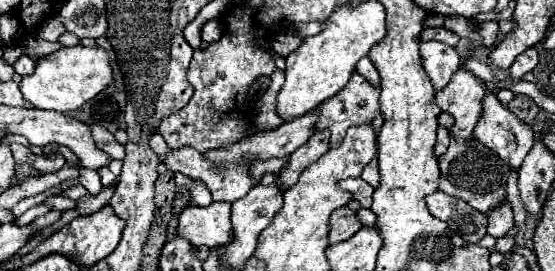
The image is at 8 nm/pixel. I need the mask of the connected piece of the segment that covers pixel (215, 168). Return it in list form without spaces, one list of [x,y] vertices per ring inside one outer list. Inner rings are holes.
[[[182,148],[182,150],[172,150],[166,160],[162,162],[168,170],[172,172],[182,172],[186,174],[188,178],[196,180],[196,182],[202,182],[210,194],[212,194],[212,200],[218,202],[236,202],[240,200],[242,196],[246,196],[258,182],[250,176],[250,166],[246,164],[212,164],[204,154],[196,152],[194,148]]]

